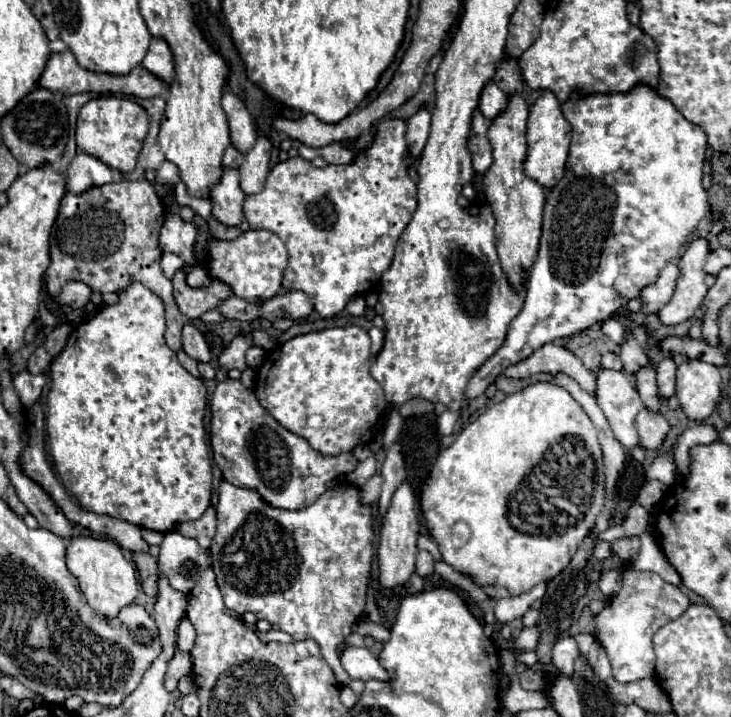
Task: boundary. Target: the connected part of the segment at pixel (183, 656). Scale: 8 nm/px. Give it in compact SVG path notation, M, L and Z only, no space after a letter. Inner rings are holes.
M175 651L175 659L171 659L171 667L167 671L167 691L177 689L177 681L183 675L191 673L191 655L187 651Z

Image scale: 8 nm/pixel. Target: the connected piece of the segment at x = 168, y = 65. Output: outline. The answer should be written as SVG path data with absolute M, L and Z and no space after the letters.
M151 39L151 47L141 63L151 75L159 77L165 85L171 85L173 81L173 55L171 55L171 49L165 41L161 39Z

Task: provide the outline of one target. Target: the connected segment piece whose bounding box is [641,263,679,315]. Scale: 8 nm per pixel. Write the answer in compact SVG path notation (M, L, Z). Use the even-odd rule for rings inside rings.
M667 263L663 267L659 279L641 291L641 301L645 305L647 315L657 313L671 299L677 279L679 279L679 267L675 263Z

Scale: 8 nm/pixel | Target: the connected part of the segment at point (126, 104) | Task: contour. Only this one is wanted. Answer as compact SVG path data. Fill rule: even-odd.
M97 97L83 105L77 117L77 149L81 149L87 155L95 155L97 159L103 159L113 169L119 169L121 173L133 171L137 163L137 155L141 151L143 139L149 129L149 115L139 107L137 103L125 99L125 97Z

